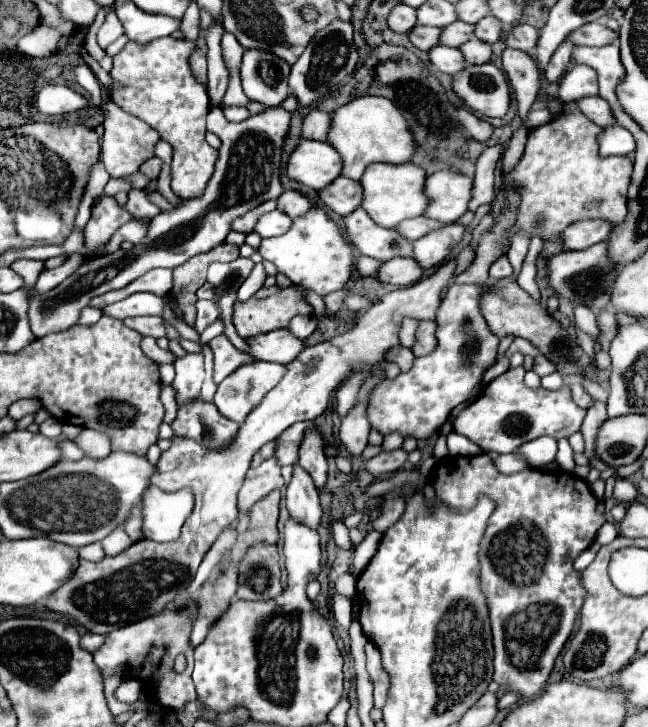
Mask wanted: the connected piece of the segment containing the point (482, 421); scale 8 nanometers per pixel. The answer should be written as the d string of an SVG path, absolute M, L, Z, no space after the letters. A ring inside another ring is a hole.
M510 367L506 373L488 383L478 399L454 419L454 431L474 441L482 451L512 453L520 445L542 435L556 435L556 439L570 437L580 429L584 415L586 409L572 401L568 387L558 391L546 391L542 387L528 389L524 385L524 367Z

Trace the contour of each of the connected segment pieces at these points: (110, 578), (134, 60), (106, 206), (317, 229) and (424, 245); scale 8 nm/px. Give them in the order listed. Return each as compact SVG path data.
M456 259L446 261L430 277L384 295L380 303L370 307L350 331L336 335L326 343L306 347L294 361L286 365L288 371L282 381L246 417L232 445L216 451L204 449L202 445L196 445L196 441L174 437L170 449L164 451L156 463L156 473L150 477L150 483L166 491L178 491L184 487L192 489L194 509L188 515L180 537L172 543L140 539L126 551L114 557L104 557L98 563L80 559L72 577L52 595L48 595L44 607L76 619L90 633L108 635L112 629L120 629L132 621L158 613L166 607L166 603L174 601L176 595L192 583L202 557L218 539L222 529L238 517L236 495L242 487L252 455L268 441L274 441L290 425L298 421L314 421L328 407L332 391L352 373L354 363L380 361L382 355L394 345L402 317L434 319L442 301L440 293L454 279L454 273Z
M162 37L148 45L138 45L138 43L130 41L114 57L114 67L110 71L112 79L118 83L118 87L114 87L110 91L110 99L116 105L120 105L124 111L146 121L154 131L158 131L160 139L164 139L172 145L172 149L174 149L174 153L172 153L172 191L182 199L192 199L192 197L204 195L208 179L212 177L212 173L216 169L216 161L218 161L218 151L206 143L206 115L210 109L210 101L206 95L206 87L200 85L190 71L188 57L192 51L194 51L192 41L182 41L182 39L174 39L174 37Z
M102 197L94 207L92 207L92 217L86 223L84 235L88 237L88 245L92 243L104 243L108 241L108 237L112 237L112 233L128 223L134 221L136 217L132 217L124 205L120 205L114 197Z
M310 209L304 217L298 217L284 235L262 239L258 253L272 261L294 285L312 289L322 297L344 289L344 283L354 271L352 247L344 241L338 225L322 209Z
M450 223L442 229L430 231L424 237L412 241L414 259L418 261L418 265L430 269L434 265L440 265L444 259L448 259L450 253L460 245L464 229L466 227L462 223Z

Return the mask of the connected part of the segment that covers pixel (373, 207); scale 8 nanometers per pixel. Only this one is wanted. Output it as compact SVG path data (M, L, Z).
M372 163L366 167L360 185L364 189L362 209L380 227L396 227L400 221L410 217L420 217L426 209L426 197L422 197L426 171L412 163L392 165L392 163Z

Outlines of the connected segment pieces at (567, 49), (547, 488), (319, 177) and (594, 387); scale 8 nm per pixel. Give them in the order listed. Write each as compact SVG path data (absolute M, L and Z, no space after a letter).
M564 41L564 43L556 49L556 53L552 55L552 59L550 59L550 63L548 63L546 71L544 71L544 79L546 79L548 83L558 83L560 77L566 73L568 63L570 63L570 59L572 59L572 49L574 49L574 45L572 45L570 41Z
M486 453L440 459L432 481L436 497L454 511L470 511L480 495L496 503L478 553L480 591L486 597L494 635L494 681L506 683L524 699L536 697L582 607L584 589L572 563L580 551L590 547L596 531L606 523L606 515L596 511L598 499L574 473L524 469L504 475Z
M300 139L296 149L290 153L286 175L318 191L340 175L340 155L324 141Z
M587 376L582 378L582 386L584 389L591 395L591 397L595 400L602 400L606 403L608 398L608 391L602 388L598 383L594 382Z

